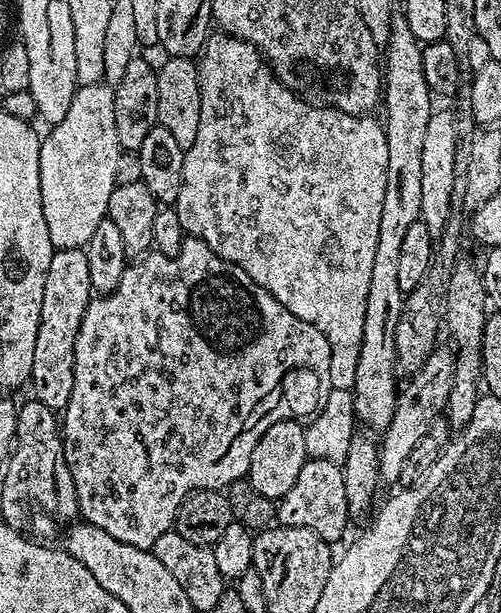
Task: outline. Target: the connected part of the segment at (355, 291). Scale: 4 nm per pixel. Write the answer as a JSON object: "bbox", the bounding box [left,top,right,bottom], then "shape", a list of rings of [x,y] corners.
{"bbox":[173,33,389,391],"shape":[[[215,33],[207,40],[197,63],[201,85],[201,125],[197,129],[197,141],[183,153],[183,176],[173,208],[181,223],[181,229],[190,238],[205,241],[213,253],[225,261],[245,269],[261,289],[265,289],[293,317],[309,321],[329,341],[329,381],[332,387],[351,391],[357,381],[357,361],[361,358],[361,343],[365,333],[365,307],[369,301],[369,281],[373,278],[373,257],[377,254],[377,235],[381,230],[381,205],[385,205],[385,181],[389,169],[389,145],[385,145],[383,123],[367,115],[350,115],[335,107],[308,103],[284,85],[267,66],[263,54],[251,43],[236,35]]]}

